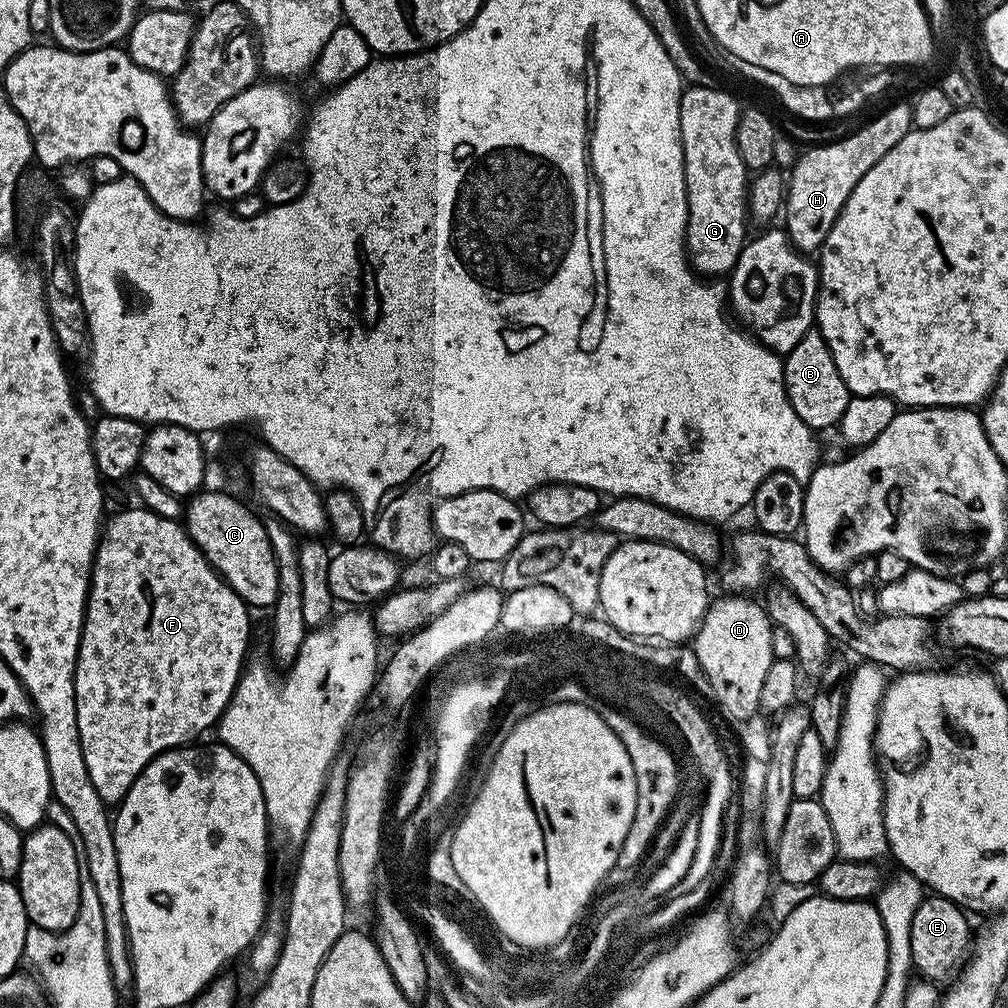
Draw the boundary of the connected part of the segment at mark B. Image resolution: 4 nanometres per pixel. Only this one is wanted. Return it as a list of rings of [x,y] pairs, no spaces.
[[[819,330],[807,332],[802,342],[786,353],[783,361],[784,389],[788,392],[790,406],[794,406],[798,418],[802,418],[802,422],[806,422],[806,426],[813,430],[835,429],[846,410],[850,393],[846,382],[842,382],[842,374],[838,374],[838,366],[834,366],[830,346],[826,346]]]

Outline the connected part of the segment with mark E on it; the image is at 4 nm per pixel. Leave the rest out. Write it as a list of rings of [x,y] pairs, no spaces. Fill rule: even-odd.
[[[935,894],[925,895],[914,914],[914,922],[910,922],[912,966],[923,979],[933,982],[956,979],[970,955],[970,945],[974,939],[973,929],[968,929],[967,918],[965,909],[953,900]]]

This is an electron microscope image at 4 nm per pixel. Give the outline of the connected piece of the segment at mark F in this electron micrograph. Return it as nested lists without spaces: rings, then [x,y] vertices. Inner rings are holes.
[[[143,506],[136,508],[128,508],[125,512],[120,512],[117,516],[109,515],[106,523],[103,525],[100,542],[96,545],[96,557],[92,563],[92,581],[88,584],[88,604],[84,607],[84,629],[80,635],[80,649],[78,650],[78,658],[76,659],[76,677],[74,678],[74,690],[76,691],[76,709],[78,710],[78,734],[82,742],[82,758],[86,758],[86,770],[90,770],[90,782],[94,782],[94,786],[98,790],[98,794],[104,803],[109,806],[119,805],[123,800],[124,795],[130,790],[130,786],[138,778],[138,774],[142,774],[142,770],[156,756],[161,756],[163,752],[169,752],[171,748],[182,748],[193,743],[195,736],[200,736],[208,727],[215,725],[220,717],[224,714],[224,709],[227,708],[229,702],[232,701],[232,693],[236,691],[236,685],[240,683],[242,669],[244,664],[244,655],[248,652],[248,631],[251,630],[252,624],[248,621],[248,612],[250,613],[249,605],[244,603],[244,600],[225,580],[217,574],[212,563],[204,557],[202,550],[198,550],[198,546],[188,536],[187,527],[179,519],[171,520],[168,517],[160,517],[159,514],[152,512],[150,509]]]

